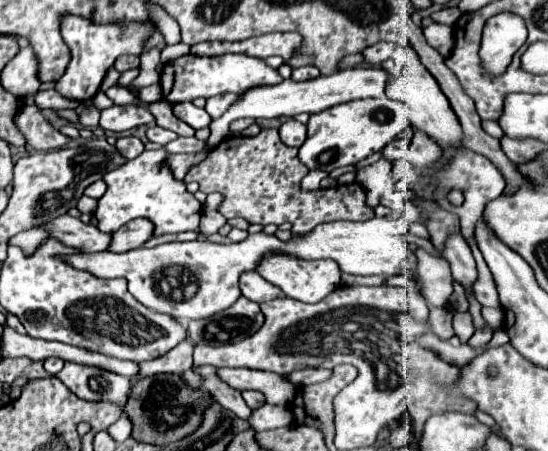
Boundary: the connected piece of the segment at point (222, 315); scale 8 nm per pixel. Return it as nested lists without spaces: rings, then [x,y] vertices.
[[[240,296],[230,308],[188,324],[190,338],[196,344],[228,344],[252,336],[264,324],[264,314],[260,306],[244,296]]]

